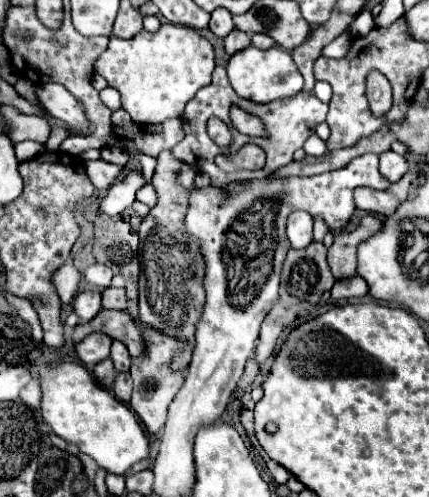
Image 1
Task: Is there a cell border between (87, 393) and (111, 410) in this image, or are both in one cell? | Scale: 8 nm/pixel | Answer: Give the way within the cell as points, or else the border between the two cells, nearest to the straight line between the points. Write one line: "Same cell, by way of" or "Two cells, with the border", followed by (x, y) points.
Same cell, by way of (103, 406)

